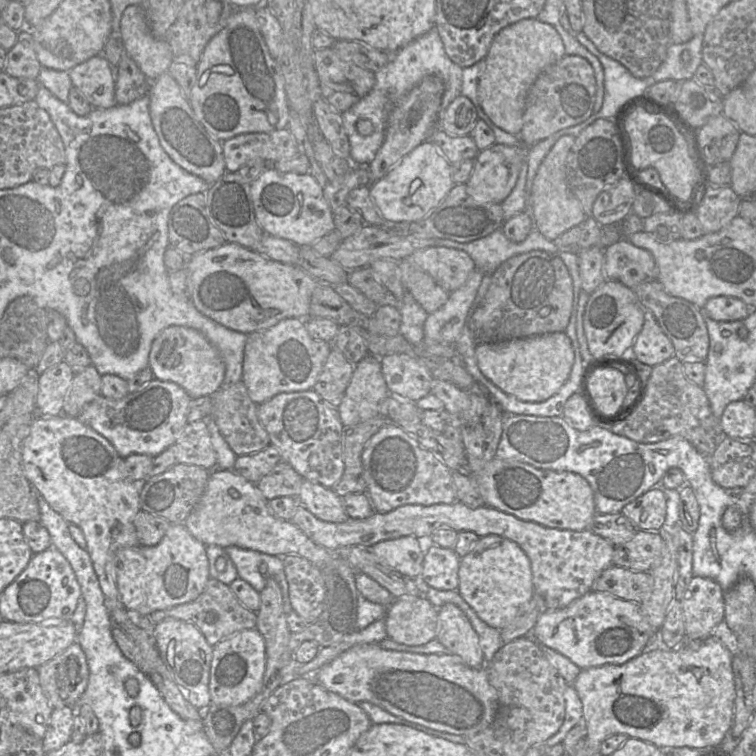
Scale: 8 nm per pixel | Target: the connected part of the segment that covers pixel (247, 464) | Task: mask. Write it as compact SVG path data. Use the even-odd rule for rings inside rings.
M270 444L254 454L237 456L233 470L256 484L281 461L282 457L278 449Z

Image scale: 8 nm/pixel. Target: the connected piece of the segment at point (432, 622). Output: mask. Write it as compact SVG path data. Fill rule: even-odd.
M423 596L395 599L385 615L387 638L408 646L420 646L436 639L437 610Z

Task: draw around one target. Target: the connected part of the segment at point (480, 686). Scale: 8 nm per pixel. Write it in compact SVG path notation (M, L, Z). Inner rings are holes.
M359 644L320 667L316 681L350 702L370 702L410 722L462 737L488 727L499 708L498 692L489 682L486 666L471 668L453 654L418 654Z

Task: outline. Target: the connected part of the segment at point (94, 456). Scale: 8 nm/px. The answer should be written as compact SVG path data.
M60 414L57 416L42 416L40 418L34 419L32 422L30 433L24 439L22 443L22 465L25 477L34 486L39 493L44 497L50 507L60 514L68 523L77 525L83 532L84 538L86 540L87 549L90 558L92 560L94 571L98 577L98 581L101 590L108 602L108 611L110 614L110 608L120 608L124 607L121 603L119 592L116 586L114 578L114 557L120 548L132 547L141 545L136 535L136 530L134 526L134 517L139 512L140 508L140 484L138 481L132 480L125 467L124 458L118 455L113 445L98 432L93 430L90 426L81 422L78 418L66 416Z

